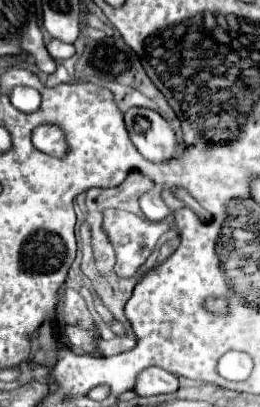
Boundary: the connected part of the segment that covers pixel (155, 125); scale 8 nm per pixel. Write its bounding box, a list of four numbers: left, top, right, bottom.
[125,107,177,161]

